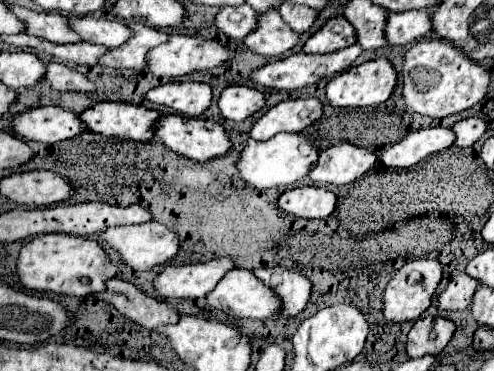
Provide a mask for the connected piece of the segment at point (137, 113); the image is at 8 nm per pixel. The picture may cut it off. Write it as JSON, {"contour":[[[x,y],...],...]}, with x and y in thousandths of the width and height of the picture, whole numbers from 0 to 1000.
{"contour":[[[209,272],[192,278],[188,288],[176,288],[168,305],[160,305],[160,315],[184,358],[269,380],[306,380],[306,342],[318,326],[322,299],[306,299],[289,283],[269,278]]]}

